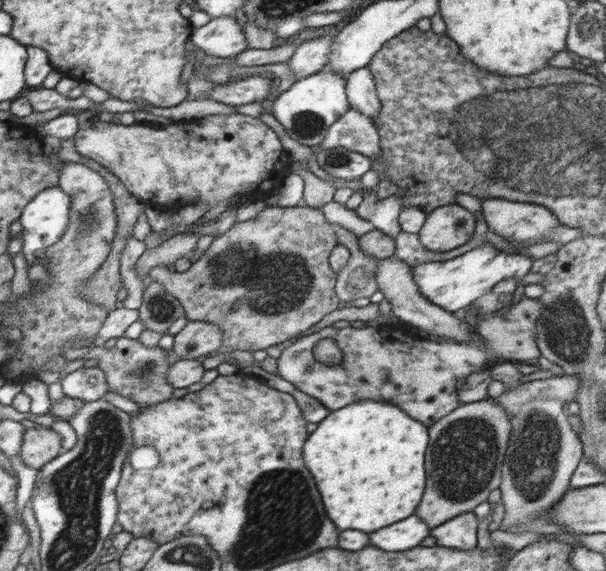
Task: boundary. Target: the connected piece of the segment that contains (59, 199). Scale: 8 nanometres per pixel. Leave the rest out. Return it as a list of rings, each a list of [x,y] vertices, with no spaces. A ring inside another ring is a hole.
[[[60,185],[41,191],[21,215],[22,251],[27,266],[35,261],[38,252],[58,243],[69,225],[72,201]]]

